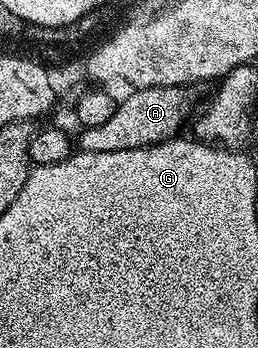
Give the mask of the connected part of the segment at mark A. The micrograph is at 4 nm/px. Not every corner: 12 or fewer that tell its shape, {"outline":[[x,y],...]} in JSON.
{"outline":[[188,86],[138,88],[79,151],[134,150],[179,137]]}

